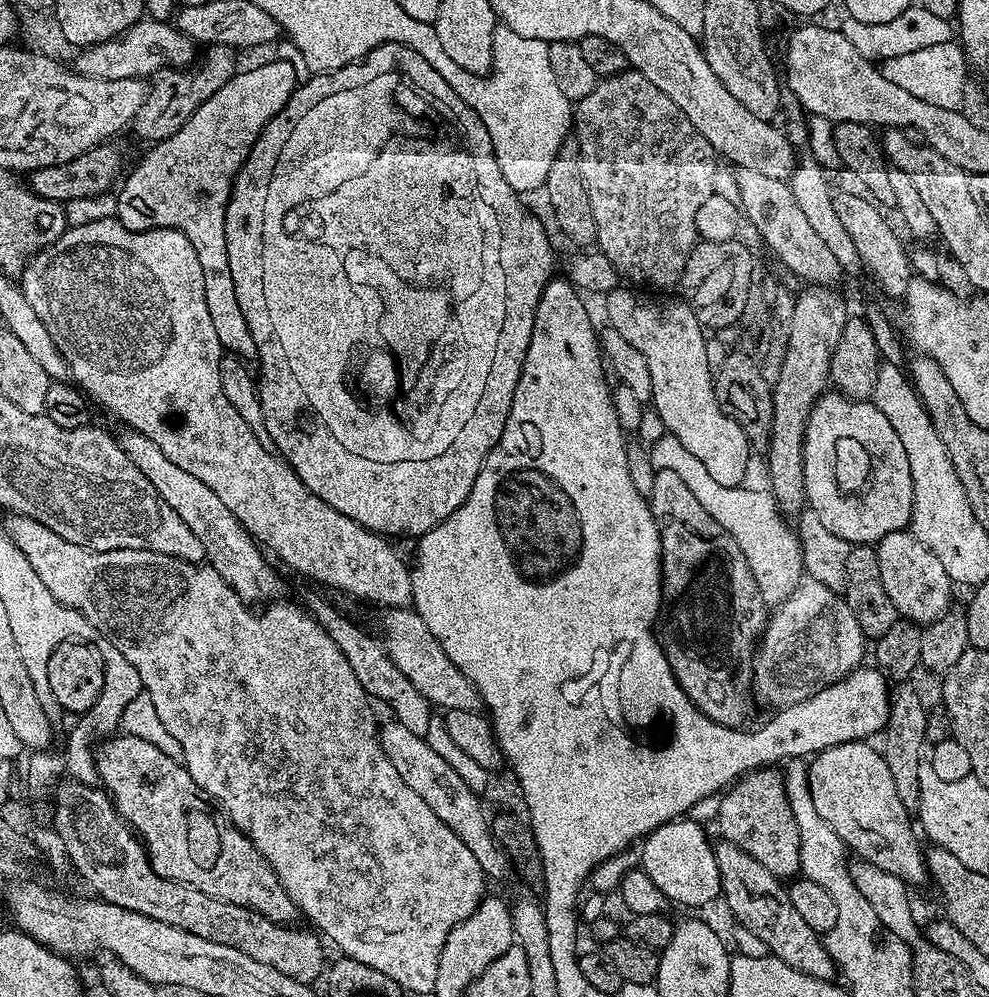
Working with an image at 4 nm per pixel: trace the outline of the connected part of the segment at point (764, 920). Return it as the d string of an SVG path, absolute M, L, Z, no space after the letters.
M721 839L719 843L715 845L715 851L721 870L722 897L729 903L737 925L741 929L744 927L758 943L765 944L768 947L765 949L782 962L786 962L786 966L794 966L794 970L819 980L835 981L838 969L826 950L821 933L810 930L810 926L806 926L806 922L798 915L798 910L794 910L794 906L790 906L788 889L782 886L781 877L770 874L770 870L766 870L766 866L762 866L762 862L750 858L750 854L746 854L746 850L734 846L729 840Z

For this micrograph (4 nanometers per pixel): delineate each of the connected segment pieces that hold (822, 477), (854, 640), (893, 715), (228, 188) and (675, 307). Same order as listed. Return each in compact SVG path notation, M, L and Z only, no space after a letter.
M835 390L825 391L810 410L804 431L804 498L807 507L818 514L826 527L853 546L876 546L880 540L895 531L905 531L912 522L914 486L906 449L886 414L874 402L852 400Z
M810 579L801 580L797 588L771 613L769 622L764 627L763 637L758 645L758 696L768 704L776 704L777 709L797 704L826 686L844 680L856 668L865 663L864 643L866 637L854 610L850 610L847 599L841 593L822 586L822 582Z
M901 681L897 683L892 690L889 710L888 726L884 731L886 742L882 747L884 761L890 766L890 774L893 775L894 786L897 787L898 798L902 798L902 804L910 814L917 813L921 802L921 766L924 763L924 753L921 750L924 746L924 734L928 730L928 714L922 702L922 698L917 688L912 684L913 681Z
M272 60L269 64L260 64L257 68L248 68L237 71L236 75L230 78L230 82L226 82L226 86L222 86L222 90L218 90L218 94L210 94L210 98L206 102L202 102L202 106L198 106L198 110L194 110L194 114L190 114L190 118L186 122L186 126L182 126L182 130L178 130L174 134L170 134L170 138L153 143L152 148L140 161L136 164L136 169L123 177L122 183L119 185L120 192L115 193L117 202L115 219L120 221L122 226L126 226L126 230L134 230L141 232L142 230L150 230L151 228L173 228L182 234L186 234L186 238L190 238L190 246L194 246L194 250L198 253L198 262L202 266L202 275L206 278L206 306L210 310L210 319L214 322L214 330L218 334L218 342L225 353L231 354L245 362L256 360L256 347L254 346L254 334L250 334L250 326L246 326L246 318L242 318L242 306L238 306L238 294L234 294L234 278L230 278L230 258L226 254L226 206L228 199L232 197L232 186L236 183L236 176L240 172L240 167L248 161L248 156L252 152L254 142L262 134L264 127L273 120L279 112L284 109L286 102L290 102L290 98L296 93L298 87L298 79L296 80L296 68L288 60Z
M617 286L607 293L604 308L608 311L607 323L630 346L635 346L642 358L646 358L646 366L650 366L650 378L654 385L652 391L651 407L656 407L656 412L660 415L660 420L665 424L667 435L678 438L702 466L706 466L706 474L718 482L718 486L730 486L731 488L741 487L748 476L748 456L750 457L750 445L746 434L742 434L742 426L734 422L718 406L718 398L714 394L714 368L708 360L710 353L706 350L706 332L698 322L694 310L688 305L687 300L677 298L671 300L668 294L648 294L652 296L643 296L643 291L633 290L631 287L623 288Z

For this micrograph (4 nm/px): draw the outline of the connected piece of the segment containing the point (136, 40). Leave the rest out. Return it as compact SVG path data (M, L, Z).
M141 18L120 35L85 48L79 55L75 71L94 78L125 80L135 76L151 78L162 68L187 68L197 59L198 48L190 37L177 30L175 23Z

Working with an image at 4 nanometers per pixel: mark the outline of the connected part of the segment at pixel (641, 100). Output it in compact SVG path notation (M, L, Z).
M625 70L613 76L597 79L594 90L590 90L590 94L586 94L586 98L575 101L574 135L580 147L582 178L586 190L590 194L590 210L594 210L596 244L599 251L604 252L606 258L610 258L610 262L623 279L625 276L626 279L633 280L633 282L628 281L633 285L649 284L652 287L649 289L652 290L668 290L671 284L672 287L679 285L680 275L686 266L686 258L690 258L690 250L694 250L694 246L698 243L696 231L698 210L702 210L702 202L706 202L706 198L710 198L717 191L716 163L718 163L718 157L716 151L710 146L710 142L706 142L706 138L702 138L702 134L698 134L698 130L694 130L694 126L690 126L690 118L686 118L686 114L682 114L682 110L678 110L678 106L674 106L674 102L670 102L670 98L666 98L666 94L662 94L662 90L658 90L658 86L654 86L654 82L650 82L650 78L646 78L641 72L635 70Z

